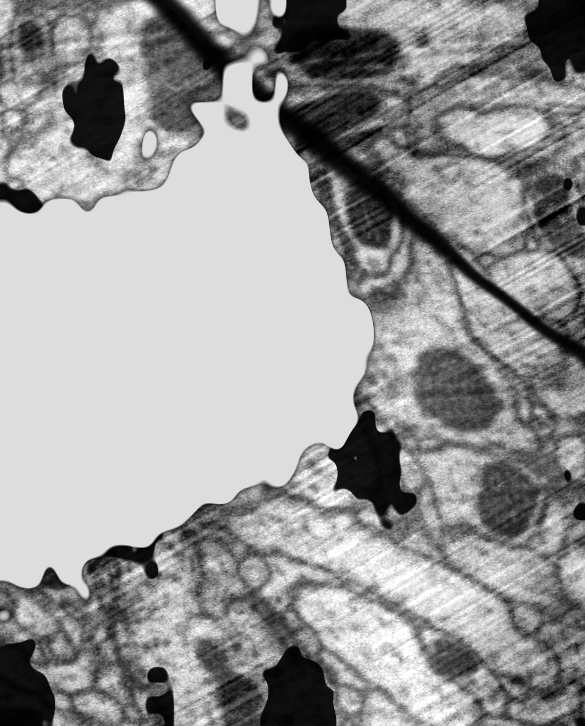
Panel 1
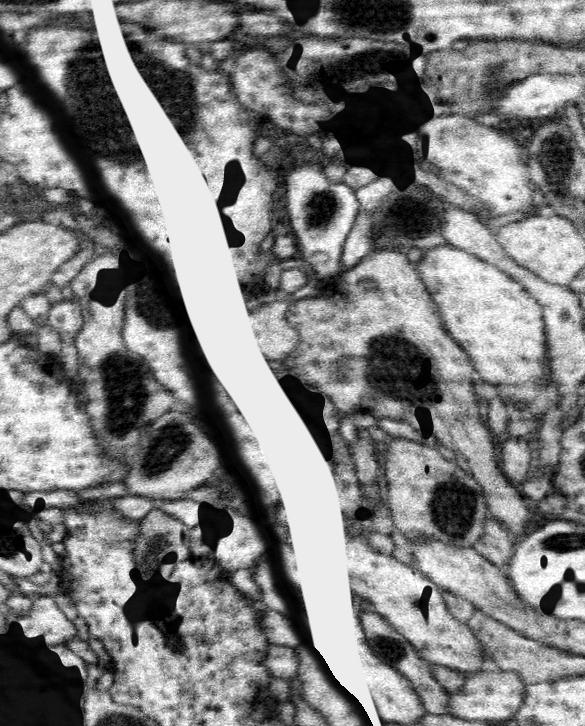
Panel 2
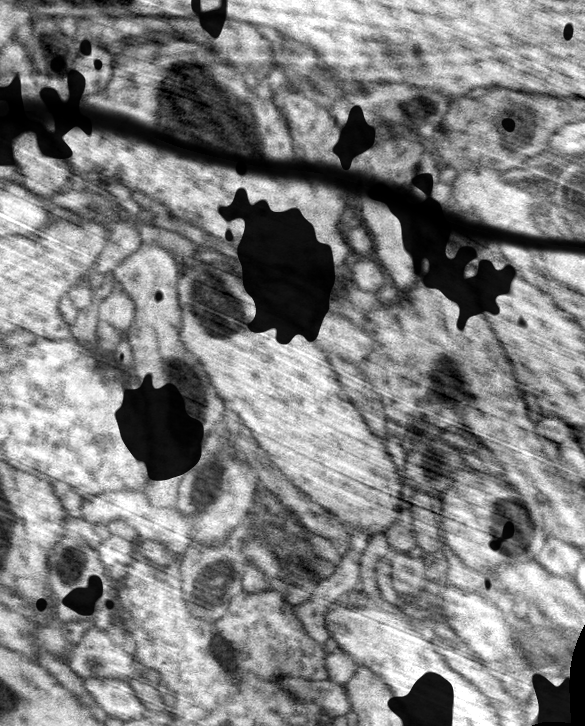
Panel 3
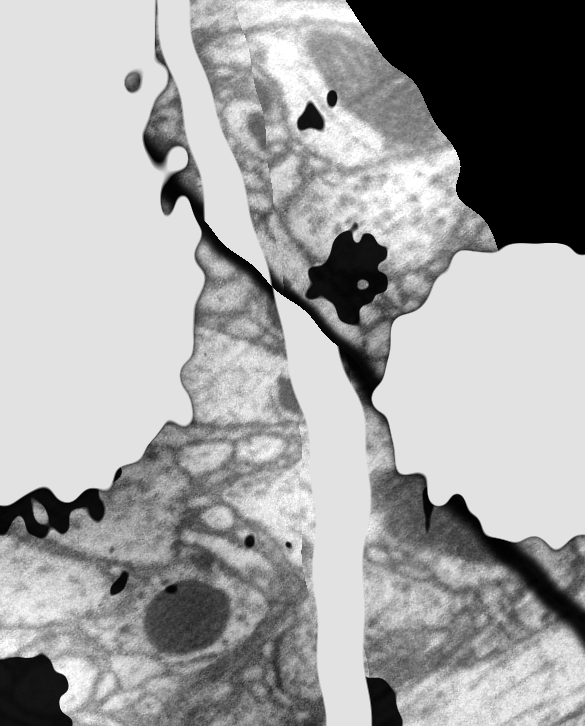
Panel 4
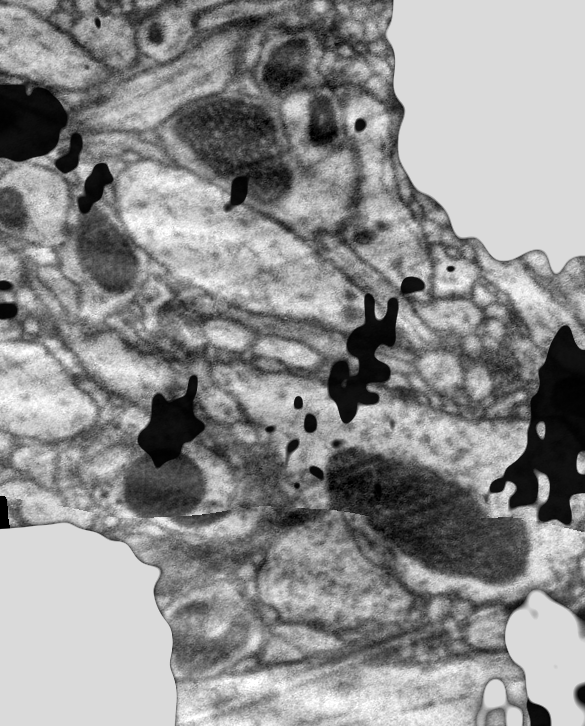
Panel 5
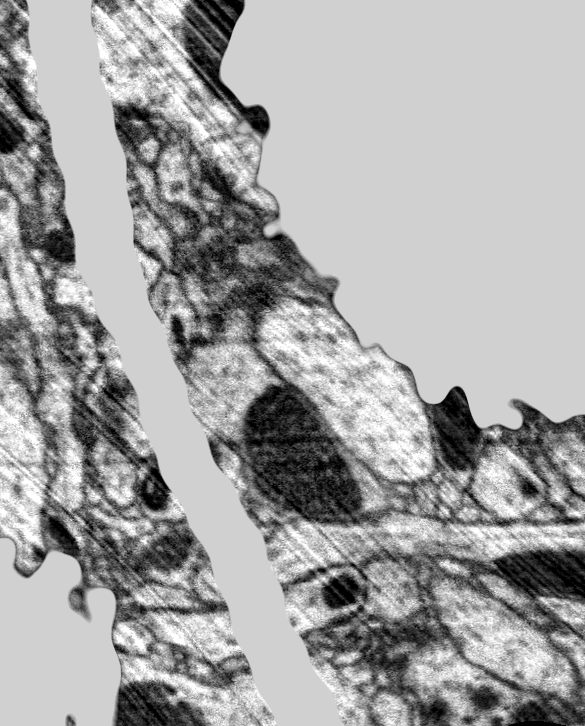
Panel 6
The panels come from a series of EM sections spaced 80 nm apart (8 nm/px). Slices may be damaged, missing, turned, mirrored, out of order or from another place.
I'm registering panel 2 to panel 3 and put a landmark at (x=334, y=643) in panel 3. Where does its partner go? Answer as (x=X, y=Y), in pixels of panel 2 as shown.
(x=272, y=608)

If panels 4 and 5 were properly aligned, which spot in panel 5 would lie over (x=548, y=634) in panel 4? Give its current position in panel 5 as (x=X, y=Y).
(x=475, y=658)

